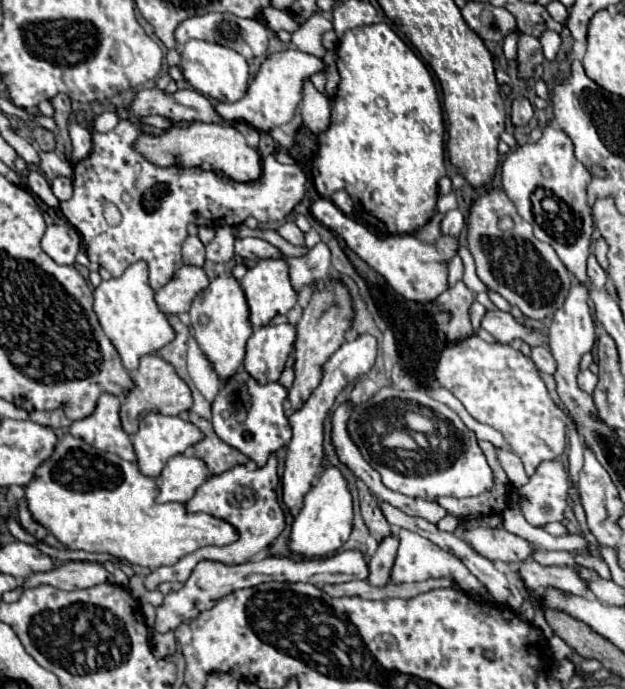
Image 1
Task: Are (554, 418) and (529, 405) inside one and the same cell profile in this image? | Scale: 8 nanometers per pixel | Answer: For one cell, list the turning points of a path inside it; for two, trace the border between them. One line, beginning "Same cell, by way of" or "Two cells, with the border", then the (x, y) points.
Same cell, by way of (547, 411)

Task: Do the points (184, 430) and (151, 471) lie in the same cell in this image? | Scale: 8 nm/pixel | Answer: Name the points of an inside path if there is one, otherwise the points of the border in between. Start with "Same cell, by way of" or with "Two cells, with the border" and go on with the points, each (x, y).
Same cell, by way of (184, 439), (154, 459)

